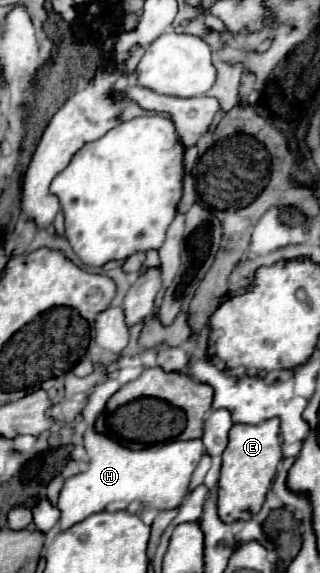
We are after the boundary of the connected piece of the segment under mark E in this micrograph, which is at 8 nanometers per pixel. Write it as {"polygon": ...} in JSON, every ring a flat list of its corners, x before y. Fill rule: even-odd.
{"polygon":[[270,418,262,424,234,424,230,430,230,442,222,454,222,470,218,482,218,516,222,522,232,524,236,520,250,520,256,516,266,500,270,482,274,480,280,454,280,422]]}

